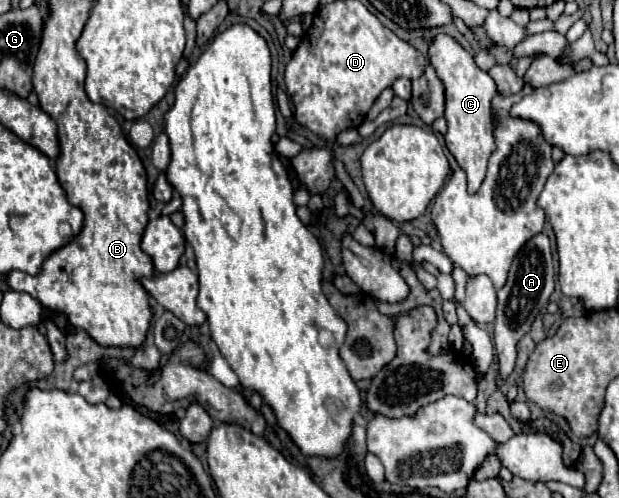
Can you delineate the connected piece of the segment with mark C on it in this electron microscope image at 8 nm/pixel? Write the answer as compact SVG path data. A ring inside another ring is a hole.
M437 35L435 41L429 47L429 61L435 67L439 79L445 83L445 121L447 121L447 133L445 143L451 155L457 159L459 167L467 175L467 191L473 195L479 191L487 161L491 153L495 151L495 137L493 137L493 125L491 125L491 99L497 93L495 81L489 77L489 73L481 71L473 57L449 35Z

